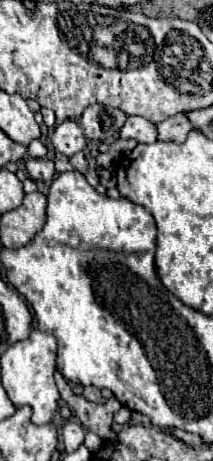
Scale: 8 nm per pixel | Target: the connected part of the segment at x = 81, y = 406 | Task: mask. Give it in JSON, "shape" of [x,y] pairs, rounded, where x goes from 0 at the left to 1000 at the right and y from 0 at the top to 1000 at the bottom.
{"shape":[[[263,803],[263,837],[282,859],[347,889],[347,902],[385,915],[385,924],[413,937],[460,941],[493,959],[549,952],[545,939],[526,933],[526,920],[535,920],[535,894],[563,889],[563,872],[535,859],[498,876],[441,876],[394,868],[385,859],[347,859],[347,850],[329,846],[329,837],[310,833],[300,816],[272,803]]]}

